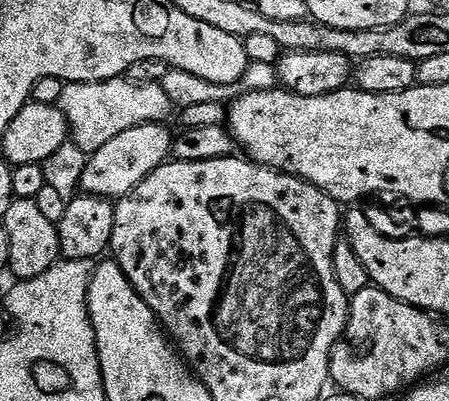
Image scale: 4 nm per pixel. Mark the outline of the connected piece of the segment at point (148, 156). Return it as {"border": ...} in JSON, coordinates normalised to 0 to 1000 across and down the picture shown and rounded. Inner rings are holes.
{"border":[[[325,304],[321,314],[283,319],[283,329],[229,359],[229,369],[192,392],[178,471],[212,494],[267,499],[283,491],[310,456],[336,439],[336,429],[365,414],[379,392],[390,334],[376,319],[367,309]]]}

